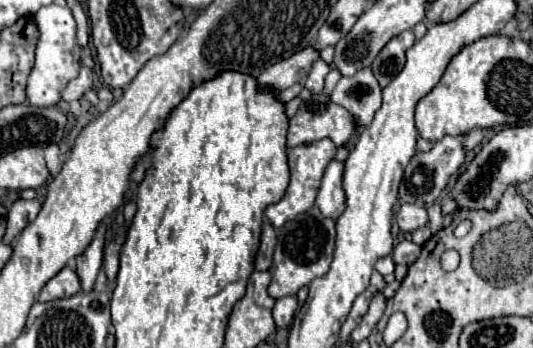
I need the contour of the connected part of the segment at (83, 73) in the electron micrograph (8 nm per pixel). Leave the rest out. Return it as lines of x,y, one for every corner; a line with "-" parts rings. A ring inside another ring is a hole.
81,67
79,75
63,89
63,95
61,95
63,101
73,101
73,99
83,97
83,93
85,93
87,89
91,89
91,83
93,83
93,79
91,79
91,69

